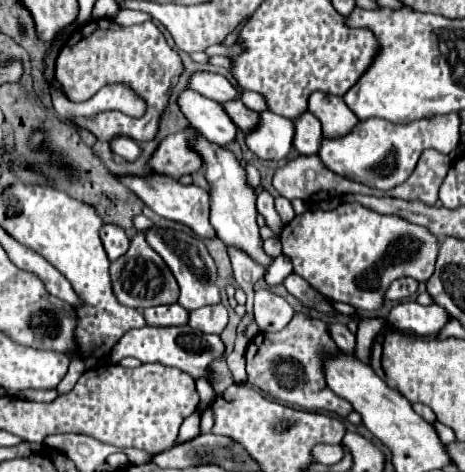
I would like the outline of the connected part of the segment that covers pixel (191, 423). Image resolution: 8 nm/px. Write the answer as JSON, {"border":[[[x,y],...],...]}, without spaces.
{"border":[[[197,411],[191,413],[191,415],[183,421],[183,425],[181,425],[177,443],[179,443],[179,441],[189,441],[189,439],[197,437],[197,435],[199,435],[199,423],[201,423],[201,413],[197,413]]]}

